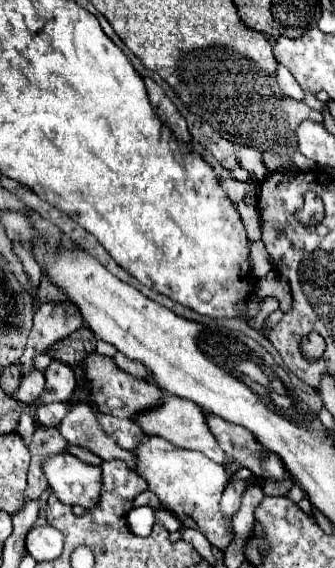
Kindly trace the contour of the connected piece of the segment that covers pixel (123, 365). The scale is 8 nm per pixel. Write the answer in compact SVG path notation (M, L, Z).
M120 353L114 355L114 363L118 365L118 369L126 371L128 375L132 375L132 377L136 377L136 379L146 379L146 377L148 377L148 369L146 369L142 363L138 363L138 361L130 361L130 359L124 359Z

